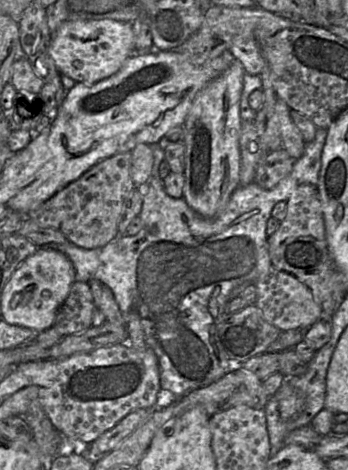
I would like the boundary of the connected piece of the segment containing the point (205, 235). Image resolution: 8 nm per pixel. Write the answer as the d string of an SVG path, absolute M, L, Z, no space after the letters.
M317 128L314 140L305 143L304 153L299 159L294 161L293 168L290 174L287 175L283 180L281 180L274 188L269 190L263 189L255 181L246 186L238 186L237 189L231 195L225 208L222 211L220 211L216 216L211 218L206 218L196 213L188 206L183 197L178 199L173 198L165 192L164 181L160 178L159 175L160 164L162 163L162 161L165 160L165 151L159 146L158 143L149 144L153 151L154 163L152 173L147 182L147 193L143 198L142 209L138 216L141 221L141 229L137 234L133 236L117 236L108 244L94 249L81 248L69 241L62 244L50 243L40 248L52 249L61 252L66 257L68 257L75 269L75 282L89 282L92 279L97 279L104 283L106 286L108 286L114 295L114 298L120 308L121 314L124 317L125 326L125 316L131 311L137 312L137 314L140 317L141 325L143 328L145 342L147 346L153 350L158 360L160 386L162 390L165 390L162 391L162 394L165 394L166 398L174 400L191 391L209 386L210 384L224 377L226 374L234 370L237 370L241 367L240 365L243 362L234 362L233 360L228 358L224 351L222 343L219 339L220 318L227 313L229 295L233 288L246 281L253 281L256 285L256 281L260 277L264 277L268 273L268 270L272 268L268 252L268 236L266 234L267 221L271 217L271 212L275 204L280 201L286 202L298 186L302 184L311 184L317 187L319 181L319 173L321 169L321 155L325 145L326 137L327 130Z

